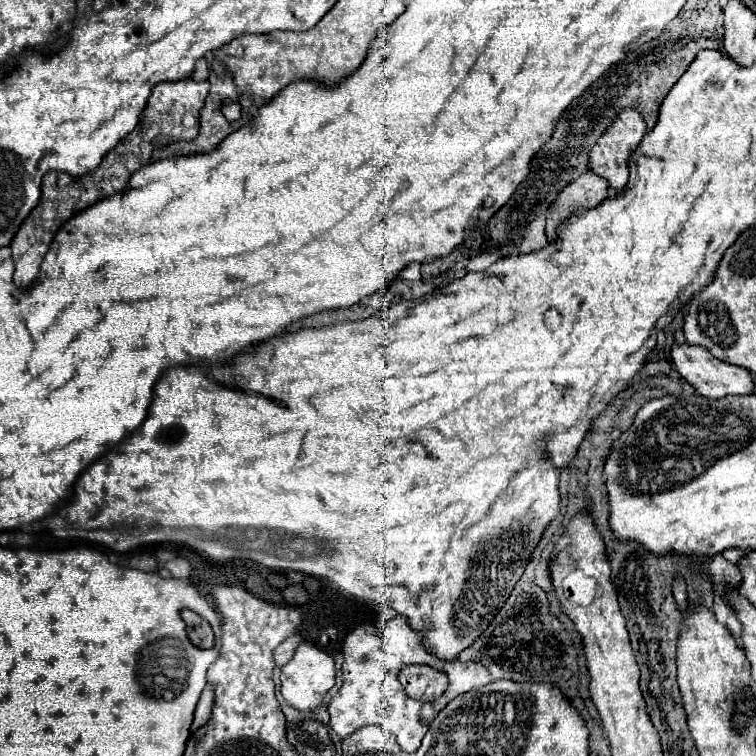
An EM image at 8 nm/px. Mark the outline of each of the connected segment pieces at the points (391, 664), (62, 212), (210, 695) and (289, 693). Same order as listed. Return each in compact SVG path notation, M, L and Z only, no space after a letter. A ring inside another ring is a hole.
M396 615L394 619L388 619L384 623L358 625L358 629L354 629L354 633L350 633L350 637L346 637L344 643L342 675L344 685L328 705L330 727L344 739L360 727L380 725L392 735L396 735L400 749L406 753L418 751L422 737L430 727L430 721L440 713L440 709L444 709L458 695L464 695L492 681L490 673L486 673L482 665L460 661L438 661L436 657L430 657L430 653L422 645L422 637L418 637L418 633L410 629L406 617L402 615ZM412 663L430 665L448 677L448 689L446 693L442 693L440 699L424 703L414 701L404 693L404 687L398 681L398 673L404 669L404 665Z
M180 79L180 81L166 81L158 83L152 89L152 95L148 99L148 105L142 113L142 121L136 125L136 129L124 137L94 169L92 173L70 177L64 171L48 171L42 177L42 197L40 203L32 209L28 219L20 225L18 233L14 235L12 247L12 259L16 263L14 271L14 283L18 287L30 287L40 271L40 263L44 255L50 249L50 243L58 229L76 213L90 207L102 197L114 195L118 191L124 191L128 187L128 179L132 173L136 173L140 167L150 163L152 151L158 145L170 143L170 141L190 141L190 133L198 133L198 111L204 107L204 99L208 95L210 83L208 81L194 81L194 79Z
M208 683L202 691L202 697L198 701L198 709L196 709L196 717L194 717L194 725L192 725L192 731L200 729L208 719L210 719L210 713L212 713L212 703L214 703L214 687Z
M302 641L296 647L294 657L282 667L282 675L280 675L282 689L280 691L282 691L282 697L292 707L302 709L302 711L312 711L324 701L324 695L330 691L330 687L334 687L334 677L336 677L336 669L334 669L332 655L318 649L310 641Z

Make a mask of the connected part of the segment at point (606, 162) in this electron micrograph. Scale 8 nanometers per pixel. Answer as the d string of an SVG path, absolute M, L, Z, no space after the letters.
M632 107L622 109L618 113L616 121L602 133L602 137L598 137L598 141L590 149L590 153L588 153L590 169L598 177L604 177L610 183L610 187L614 187L616 191L622 191L628 181L628 157L638 147L638 143L642 141L644 135L646 135L646 123L644 123L644 117L640 115L640 111L632 109Z

